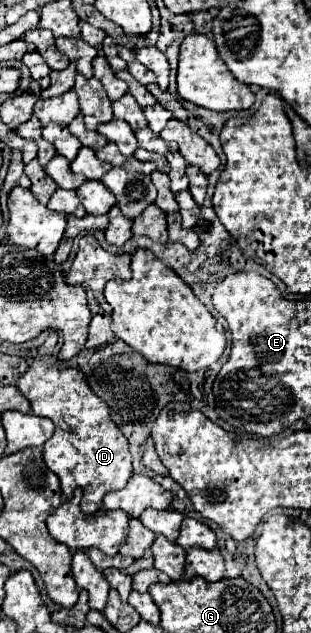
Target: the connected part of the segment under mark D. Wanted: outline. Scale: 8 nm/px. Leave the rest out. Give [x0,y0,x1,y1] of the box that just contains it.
[16,361,132,515]

